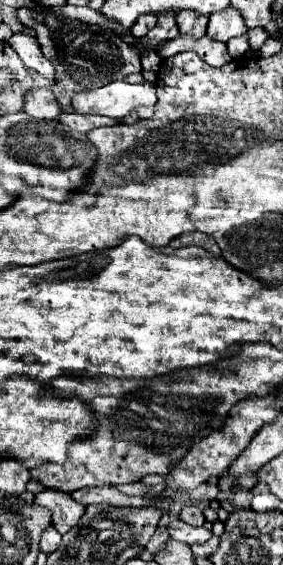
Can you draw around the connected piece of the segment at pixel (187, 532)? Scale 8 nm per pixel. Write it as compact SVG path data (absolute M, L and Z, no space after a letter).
M176 519L168 525L168 535L186 545L194 545L194 543L206 543L212 537L212 531L208 531L206 527L192 527L192 525Z

